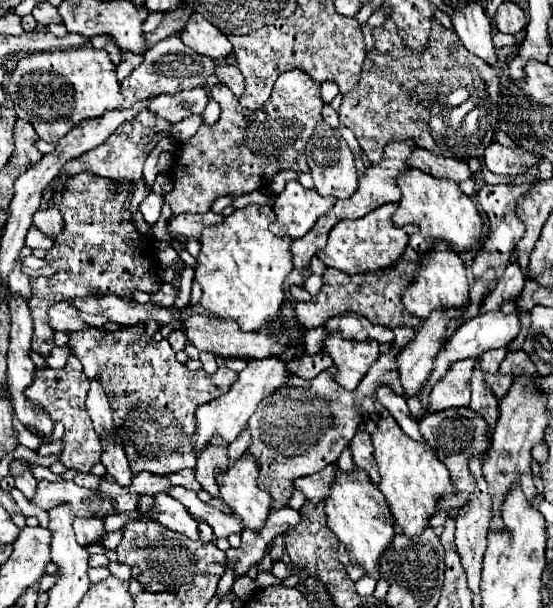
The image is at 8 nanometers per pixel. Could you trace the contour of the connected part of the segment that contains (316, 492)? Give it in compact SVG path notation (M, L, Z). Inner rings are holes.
M328 465L318 473L294 479L294 487L304 493L306 501L318 505L322 501L322 497L328 495L328 489L330 489L334 475L336 475L336 465Z

